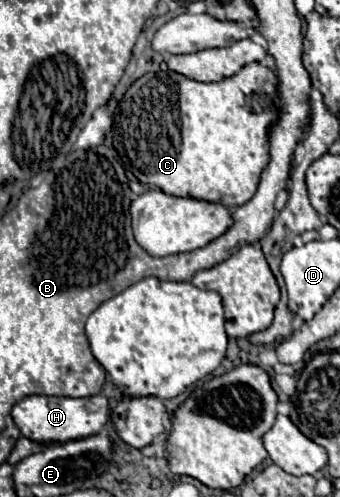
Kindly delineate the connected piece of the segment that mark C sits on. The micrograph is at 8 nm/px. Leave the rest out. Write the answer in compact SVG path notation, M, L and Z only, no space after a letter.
M250 63L242 67L240 73L218 83L200 83L174 71L144 73L118 101L118 107L112 115L112 139L116 139L116 149L118 143L124 147L130 169L140 183L158 187L176 197L222 203L228 209L244 205L256 193L260 173L270 161L268 127L276 119L280 107L276 83L276 73L260 63Z

